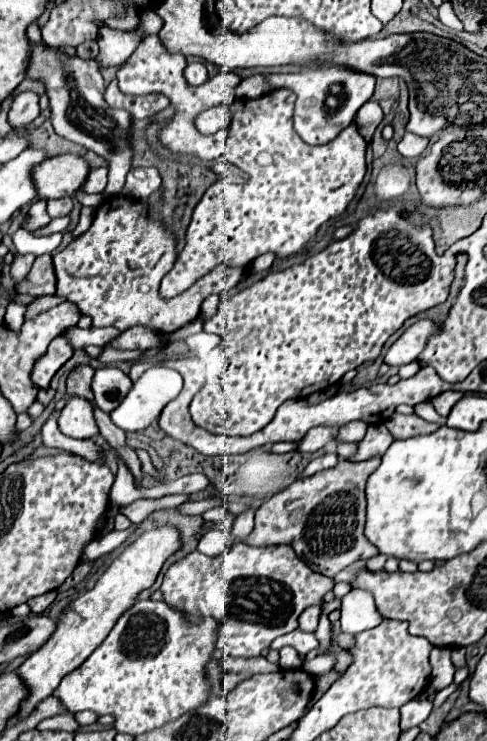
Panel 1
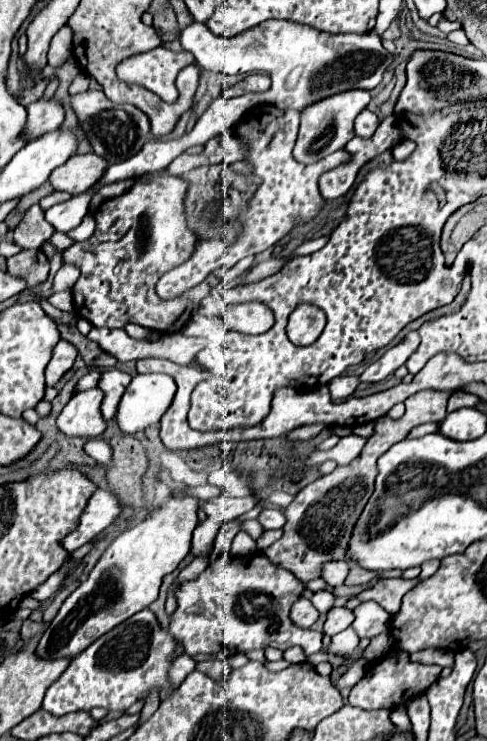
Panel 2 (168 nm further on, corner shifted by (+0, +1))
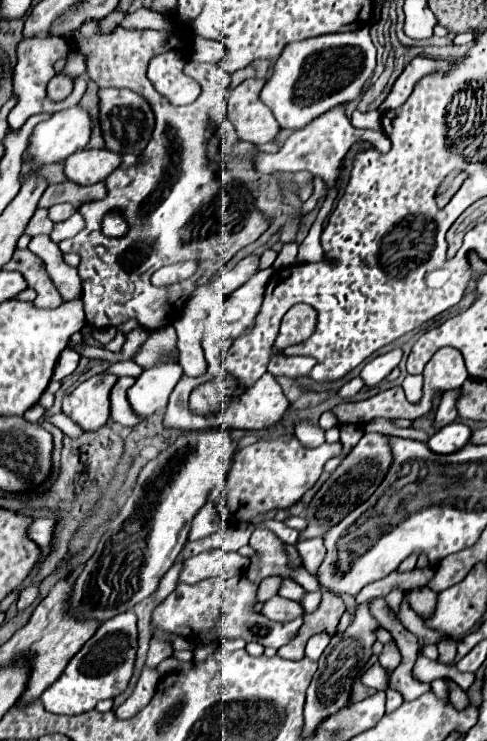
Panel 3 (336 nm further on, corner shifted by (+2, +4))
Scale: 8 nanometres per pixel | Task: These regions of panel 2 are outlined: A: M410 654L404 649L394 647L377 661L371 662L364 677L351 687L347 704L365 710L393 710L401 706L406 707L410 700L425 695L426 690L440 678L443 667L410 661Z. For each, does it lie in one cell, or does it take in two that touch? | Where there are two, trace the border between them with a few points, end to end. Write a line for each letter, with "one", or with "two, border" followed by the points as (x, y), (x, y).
A: one

